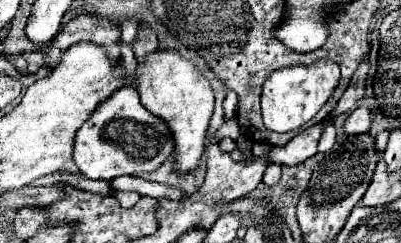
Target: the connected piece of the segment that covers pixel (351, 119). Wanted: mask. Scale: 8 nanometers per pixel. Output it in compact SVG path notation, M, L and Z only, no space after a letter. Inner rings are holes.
M357 107L343 123L343 129L347 135L359 135L365 133L371 125L371 107Z

